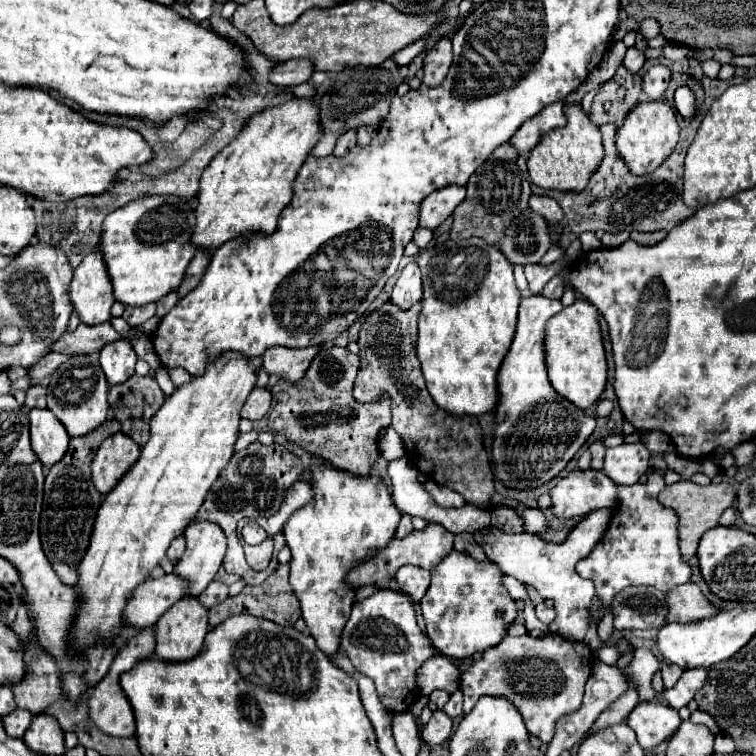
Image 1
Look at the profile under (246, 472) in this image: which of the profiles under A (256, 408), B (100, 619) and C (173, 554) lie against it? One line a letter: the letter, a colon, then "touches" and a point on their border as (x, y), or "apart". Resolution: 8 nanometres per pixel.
A: apart
B: touches (211, 485)
C: apart

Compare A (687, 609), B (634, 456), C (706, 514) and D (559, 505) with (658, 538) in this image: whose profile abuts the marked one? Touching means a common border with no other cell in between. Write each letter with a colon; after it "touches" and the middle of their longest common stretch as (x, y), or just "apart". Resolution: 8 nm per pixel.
A: touches (677, 585)
B: touches (628, 484)
C: touches (676, 523)
D: touches (617, 494)

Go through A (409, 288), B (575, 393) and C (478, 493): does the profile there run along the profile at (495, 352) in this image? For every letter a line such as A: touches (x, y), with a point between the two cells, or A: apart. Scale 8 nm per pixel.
A: touches (421, 279)
B: apart
C: touches (423, 375)

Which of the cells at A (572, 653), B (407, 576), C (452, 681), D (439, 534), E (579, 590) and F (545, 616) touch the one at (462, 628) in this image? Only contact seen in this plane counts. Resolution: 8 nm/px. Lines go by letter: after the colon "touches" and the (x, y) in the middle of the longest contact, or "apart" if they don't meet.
A: touches (495, 645)
B: touches (428, 586)
C: touches (448, 657)
D: touches (441, 559)
E: touches (497, 564)
F: apart

